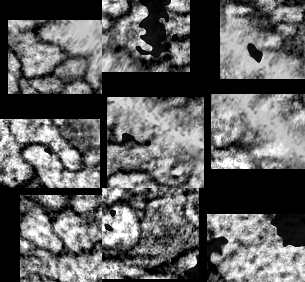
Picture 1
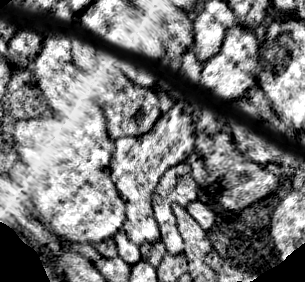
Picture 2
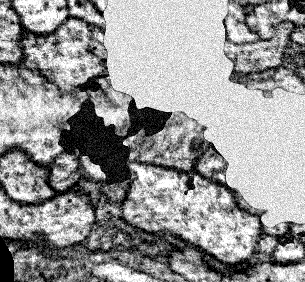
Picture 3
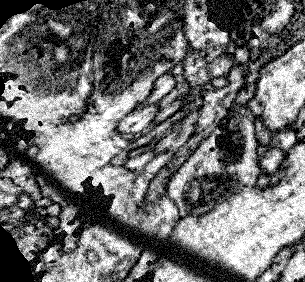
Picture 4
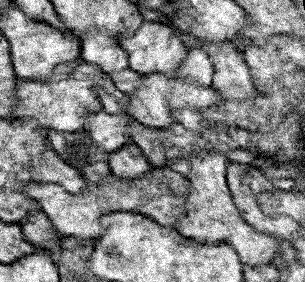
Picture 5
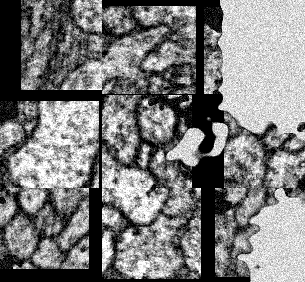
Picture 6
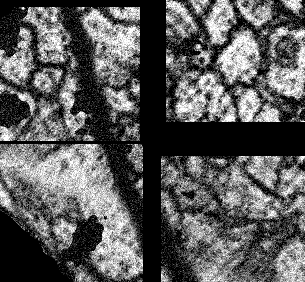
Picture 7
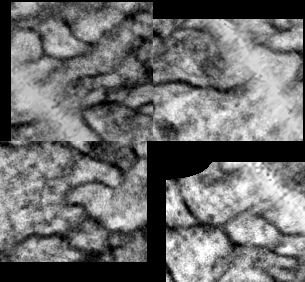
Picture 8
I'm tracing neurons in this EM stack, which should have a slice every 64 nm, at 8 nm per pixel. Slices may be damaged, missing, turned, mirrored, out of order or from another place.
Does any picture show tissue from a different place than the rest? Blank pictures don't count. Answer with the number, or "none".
4

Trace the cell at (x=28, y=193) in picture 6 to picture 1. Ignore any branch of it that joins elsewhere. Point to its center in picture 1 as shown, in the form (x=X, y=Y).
(x=51, y=86)

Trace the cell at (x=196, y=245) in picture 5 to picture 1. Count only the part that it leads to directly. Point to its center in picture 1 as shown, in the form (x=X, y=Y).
(x=262, y=250)

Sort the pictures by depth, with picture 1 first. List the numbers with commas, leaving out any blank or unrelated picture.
1, 8, 5, 2, 7, 3, 6

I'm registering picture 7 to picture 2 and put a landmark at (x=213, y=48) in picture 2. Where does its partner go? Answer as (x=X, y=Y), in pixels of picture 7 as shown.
(x=220, y=43)

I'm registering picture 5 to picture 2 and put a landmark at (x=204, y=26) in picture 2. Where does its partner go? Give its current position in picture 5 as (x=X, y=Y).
(x=97, y=53)

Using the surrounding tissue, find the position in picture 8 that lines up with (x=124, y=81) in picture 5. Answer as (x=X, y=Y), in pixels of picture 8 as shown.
(x=281, y=245)

